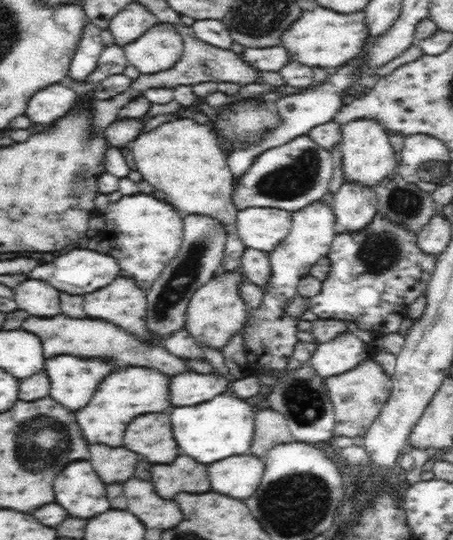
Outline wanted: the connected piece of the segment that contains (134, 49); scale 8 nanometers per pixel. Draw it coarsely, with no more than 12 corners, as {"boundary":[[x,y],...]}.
{"boundary":[[159,22],[122,48],[130,65],[153,75],[175,66],[184,41]]}

